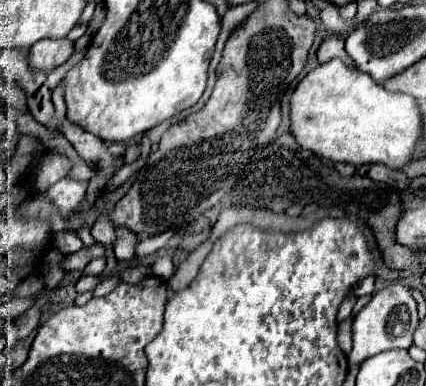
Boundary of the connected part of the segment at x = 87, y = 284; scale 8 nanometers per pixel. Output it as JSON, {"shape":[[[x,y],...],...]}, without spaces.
{"shape":[[[83,274],[77,282],[77,292],[87,292],[87,290],[95,290],[95,286],[101,282],[99,276],[87,276]]]}

